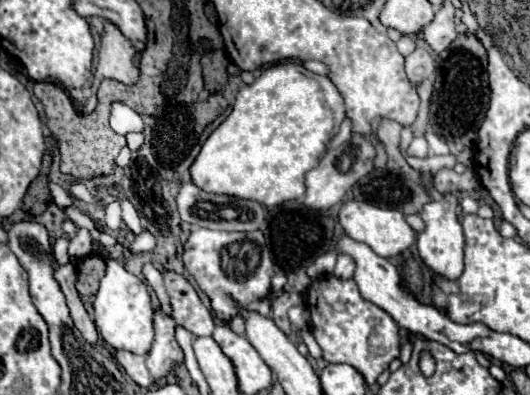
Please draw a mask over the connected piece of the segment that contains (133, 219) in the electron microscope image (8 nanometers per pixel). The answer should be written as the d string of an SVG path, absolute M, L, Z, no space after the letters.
M128 199L122 201L122 209L124 209L124 223L128 225L128 229L134 233L134 235L140 235L142 233L142 225L140 225L140 215L138 211L132 207L132 203Z

